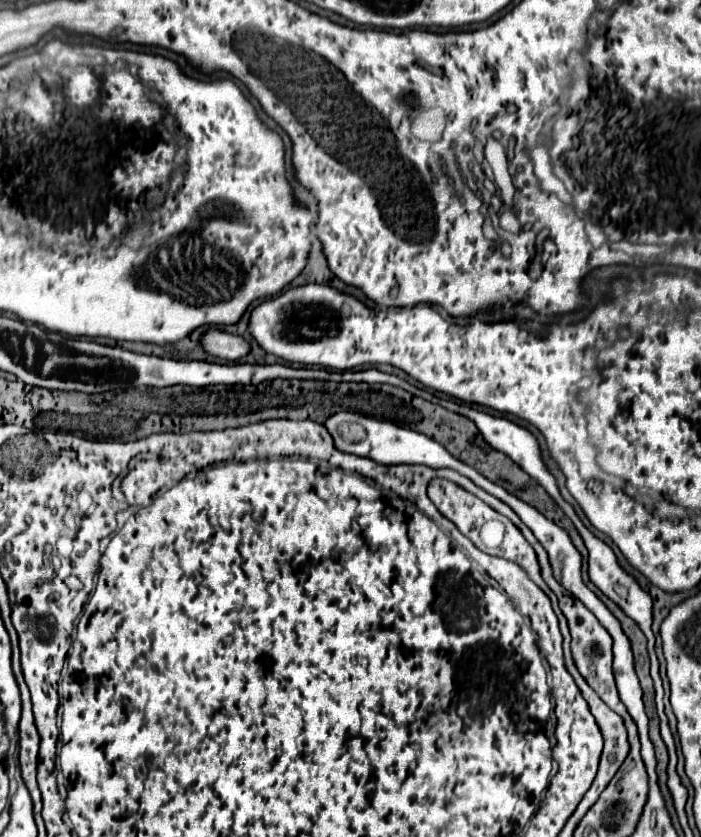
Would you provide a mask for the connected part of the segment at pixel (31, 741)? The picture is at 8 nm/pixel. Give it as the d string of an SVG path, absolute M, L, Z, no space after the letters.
M22 690L22 718L18 724L18 734L20 734L20 772L22 780L34 800L34 812L40 812L40 790L36 784L36 758L38 758L38 730L34 726L34 716L32 716L32 702L30 694Z

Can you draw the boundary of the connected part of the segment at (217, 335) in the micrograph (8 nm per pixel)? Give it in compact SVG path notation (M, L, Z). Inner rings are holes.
M208 332L202 338L202 344L206 352L218 358L224 358L228 362L238 362L240 358L244 358L250 352L248 340L236 334L228 334L228 332Z

